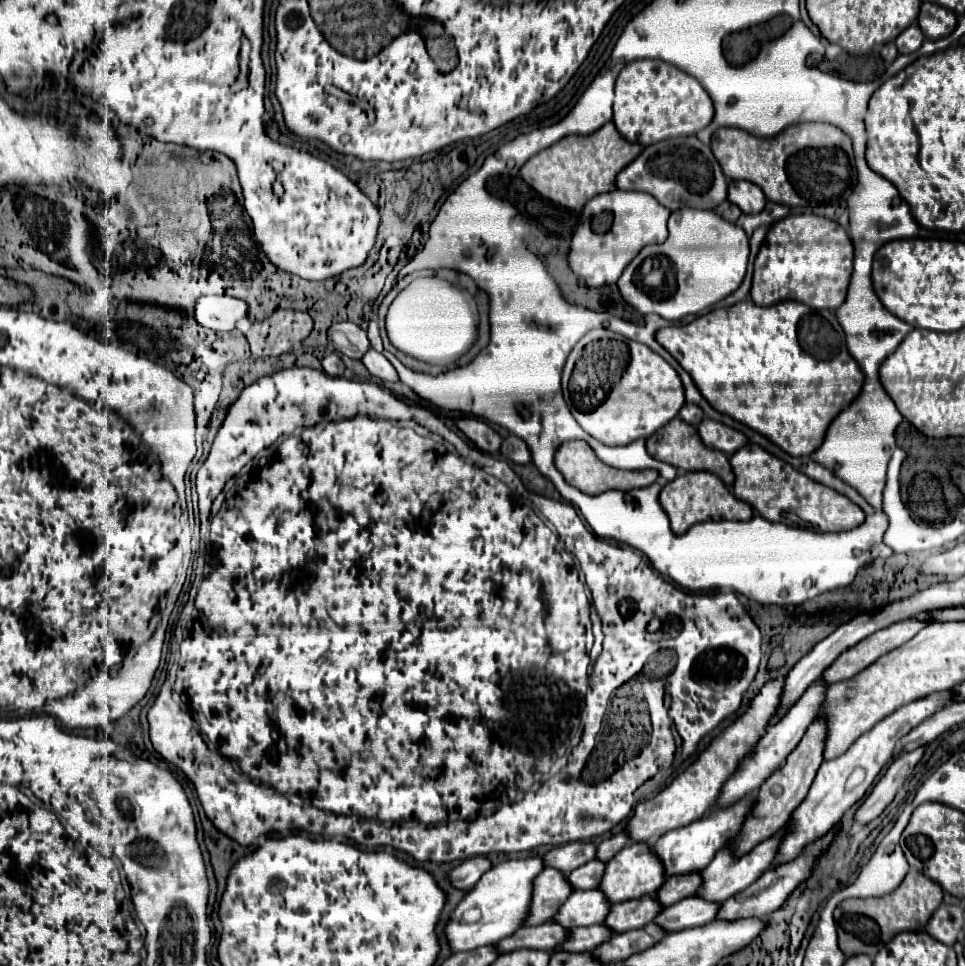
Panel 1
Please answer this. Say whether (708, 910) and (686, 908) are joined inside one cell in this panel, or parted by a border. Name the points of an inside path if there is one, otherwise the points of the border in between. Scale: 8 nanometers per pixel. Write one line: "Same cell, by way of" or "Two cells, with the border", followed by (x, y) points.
Same cell, by way of (697, 907)

